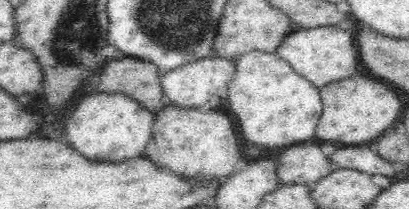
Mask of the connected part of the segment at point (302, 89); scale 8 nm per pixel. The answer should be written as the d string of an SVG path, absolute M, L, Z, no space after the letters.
M252 50L235 61L236 72L223 93L223 103L235 115L245 141L257 147L287 148L314 140L322 113L320 89L301 78L277 53Z

